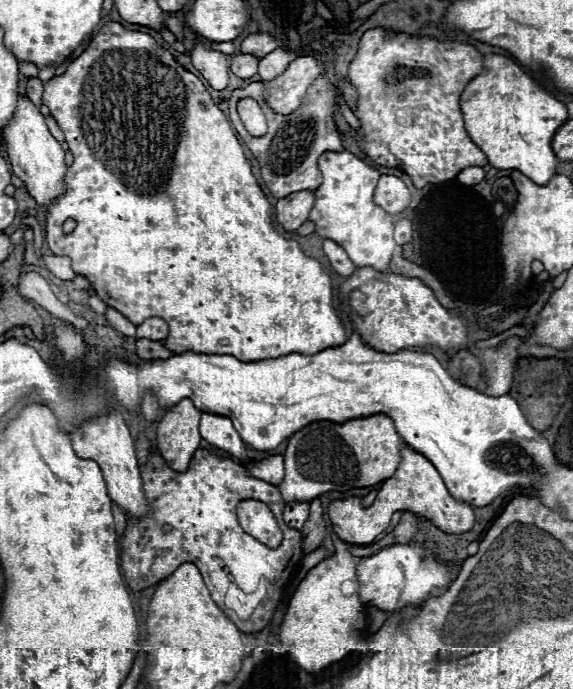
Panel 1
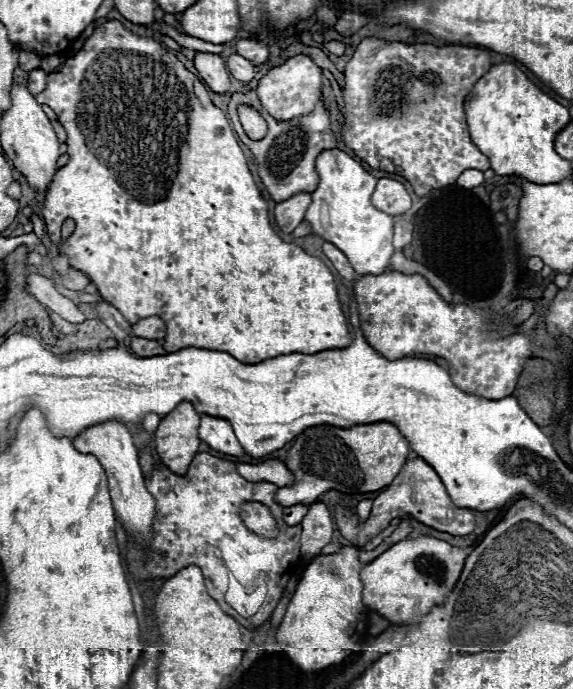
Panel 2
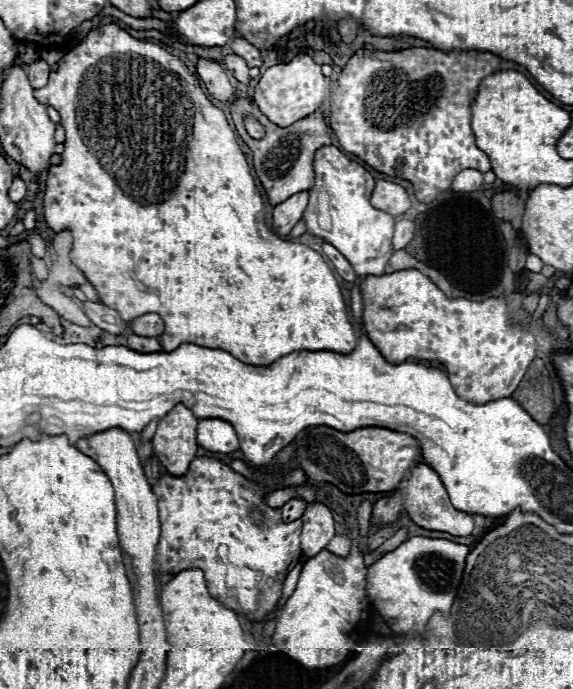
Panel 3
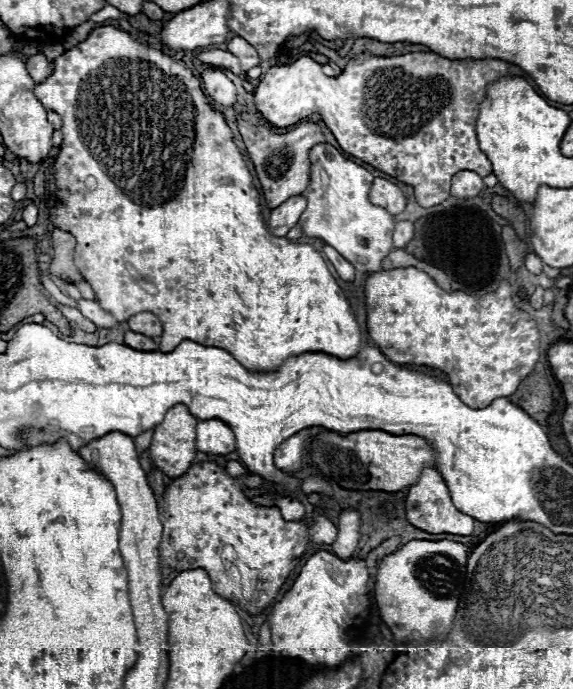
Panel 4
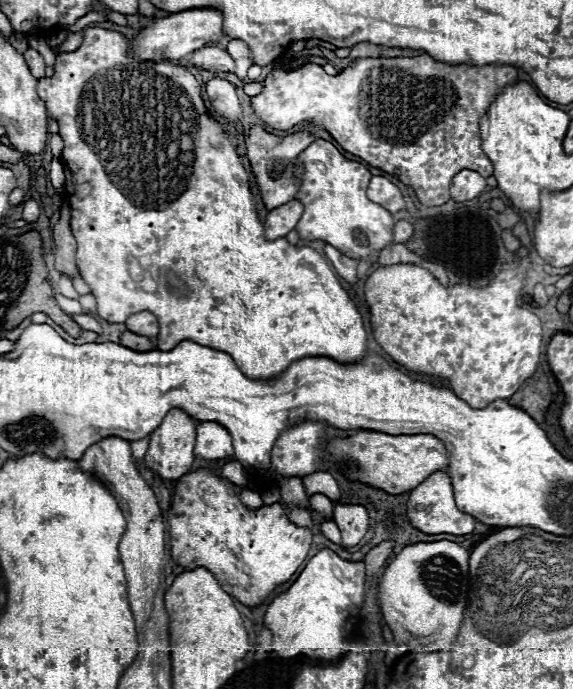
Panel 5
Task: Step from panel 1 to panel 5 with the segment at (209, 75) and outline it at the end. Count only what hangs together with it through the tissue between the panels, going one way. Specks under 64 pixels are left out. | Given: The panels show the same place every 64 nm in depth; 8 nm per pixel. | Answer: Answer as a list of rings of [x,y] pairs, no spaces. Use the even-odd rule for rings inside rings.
[[[216,76],[216,78],[210,78],[206,82],[206,92],[208,92],[208,98],[212,102],[212,108],[222,118],[226,118],[226,120],[230,120],[234,124],[240,124],[242,108],[240,108],[234,84],[230,84],[228,80]]]

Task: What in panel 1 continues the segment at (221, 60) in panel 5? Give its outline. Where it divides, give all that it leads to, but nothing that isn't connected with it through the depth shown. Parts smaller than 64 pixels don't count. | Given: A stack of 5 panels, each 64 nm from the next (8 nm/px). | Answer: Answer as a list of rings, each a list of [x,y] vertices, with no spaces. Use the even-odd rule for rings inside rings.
[[[236,54],[236,56],[232,56],[232,72],[238,78],[252,78],[258,72],[258,62],[260,62],[260,58],[256,58],[256,56]]]

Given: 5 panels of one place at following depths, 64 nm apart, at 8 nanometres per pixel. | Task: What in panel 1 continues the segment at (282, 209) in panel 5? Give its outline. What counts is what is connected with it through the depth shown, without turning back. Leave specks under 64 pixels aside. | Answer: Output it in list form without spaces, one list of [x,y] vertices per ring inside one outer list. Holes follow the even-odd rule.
[[[300,190],[278,200],[276,218],[284,230],[296,230],[300,224],[308,220],[312,208],[314,208],[314,192]]]

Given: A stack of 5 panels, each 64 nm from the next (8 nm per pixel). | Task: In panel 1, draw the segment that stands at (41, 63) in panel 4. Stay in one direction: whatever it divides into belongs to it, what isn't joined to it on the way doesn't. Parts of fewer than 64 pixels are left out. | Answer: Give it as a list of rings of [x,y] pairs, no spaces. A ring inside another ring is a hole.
[[[30,78],[30,80],[28,80],[26,96],[28,96],[36,106],[42,106],[42,82],[40,82],[38,78]]]

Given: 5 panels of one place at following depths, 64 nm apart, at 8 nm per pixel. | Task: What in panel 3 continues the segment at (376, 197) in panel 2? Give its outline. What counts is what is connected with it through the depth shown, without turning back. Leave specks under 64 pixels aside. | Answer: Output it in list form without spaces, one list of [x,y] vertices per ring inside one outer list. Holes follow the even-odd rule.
[[[376,180],[376,188],[372,192],[372,206],[392,216],[400,216],[410,208],[410,198],[400,184],[388,180]]]

